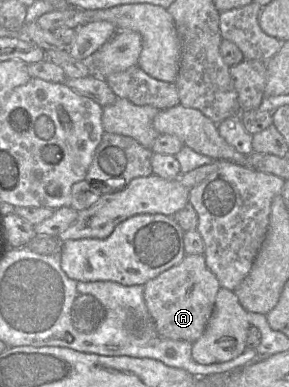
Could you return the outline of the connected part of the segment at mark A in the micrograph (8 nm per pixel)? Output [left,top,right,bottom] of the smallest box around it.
[144,254,220,343]

